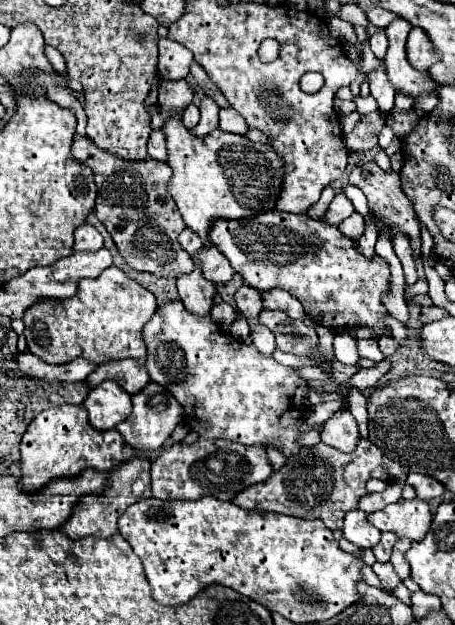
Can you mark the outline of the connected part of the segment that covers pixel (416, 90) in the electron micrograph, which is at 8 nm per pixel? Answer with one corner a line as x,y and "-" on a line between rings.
403,18
391,22
385,28
385,34
389,38
389,50
385,56
385,64
387,64
387,76
389,76
389,82
393,84
393,90
417,102
425,94
435,94
439,86
425,72
415,70
407,62
405,42
407,42
407,34
411,28
413,26

